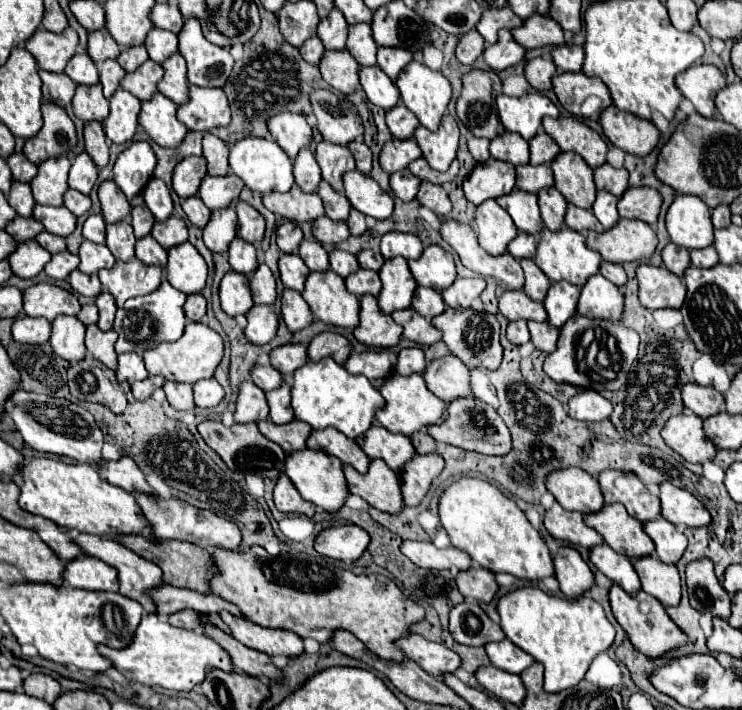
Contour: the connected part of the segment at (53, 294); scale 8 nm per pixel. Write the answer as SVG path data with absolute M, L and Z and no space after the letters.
M44 282L24 292L24 312L32 318L46 318L52 322L60 314L76 316L80 312L80 302L72 292Z

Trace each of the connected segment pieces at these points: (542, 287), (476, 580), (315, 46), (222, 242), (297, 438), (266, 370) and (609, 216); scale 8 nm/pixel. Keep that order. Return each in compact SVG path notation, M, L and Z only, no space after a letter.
M520 260L520 264L522 264L524 276L526 276L526 284L524 284L526 296L530 296L530 300L542 302L546 298L548 288L550 288L550 280L532 260Z
M470 568L470 570L458 572L456 586L464 598L472 596L476 602L490 602L498 592L496 578L486 568Z
M312 36L312 38L306 40L306 44L300 48L300 54L302 54L302 58L304 58L306 62L318 64L320 58L322 58L322 54L324 54L324 44L322 44L322 40L320 40L318 36Z
M224 208L214 212L204 228L204 244L210 252L226 254L230 242L236 238L236 212L234 208Z
M260 420L258 428L268 440L276 442L286 454L292 454L296 450L306 448L306 440L308 440L308 436L312 432L310 424L306 424L302 420L292 420L292 422L284 424L284 426L278 426L278 424L270 422L270 420Z
M254 366L252 368L252 382L258 386L258 388L262 388L264 392L270 392L272 388L278 388L278 384L280 382L284 382L284 378L282 378L282 374L276 370L276 368L272 368L272 366Z
M600 190L598 196L596 196L592 212L594 212L594 216L600 220L600 224L604 228L612 228L620 220L618 210L616 210L616 202L618 202L618 198L612 196L610 192L604 192L604 190Z

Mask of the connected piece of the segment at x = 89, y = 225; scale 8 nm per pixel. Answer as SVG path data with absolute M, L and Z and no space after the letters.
M90 214L84 222L84 238L90 242L104 244L106 242L106 222L102 214Z

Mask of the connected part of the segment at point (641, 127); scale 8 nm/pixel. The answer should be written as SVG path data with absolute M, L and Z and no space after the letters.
M608 106L602 112L600 122L608 140L628 154L648 156L658 146L660 132L650 120L642 120L638 116L630 116L630 112Z

